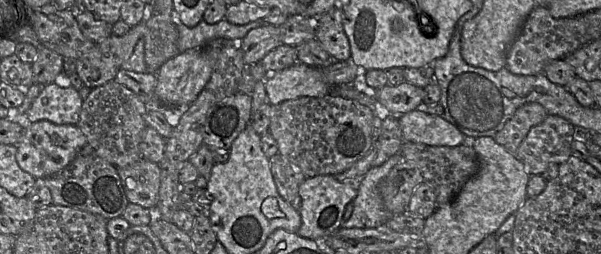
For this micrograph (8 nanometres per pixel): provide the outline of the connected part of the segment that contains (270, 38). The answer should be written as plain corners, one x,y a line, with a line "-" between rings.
265,24
251,29
240,41
247,66
259,63
271,50
282,44
280,26

